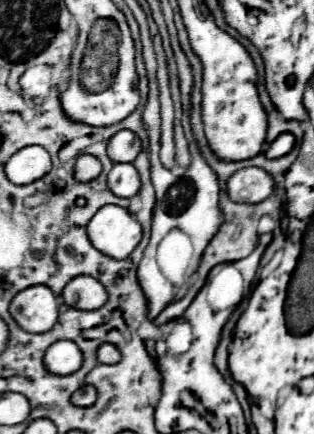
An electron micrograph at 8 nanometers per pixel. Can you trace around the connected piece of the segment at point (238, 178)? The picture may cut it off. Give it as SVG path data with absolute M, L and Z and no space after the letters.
M243 168L235 172L227 182L227 194L233 202L257 204L273 192L271 176L261 168Z

